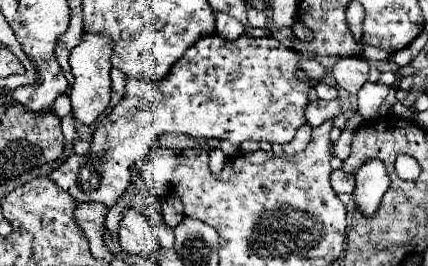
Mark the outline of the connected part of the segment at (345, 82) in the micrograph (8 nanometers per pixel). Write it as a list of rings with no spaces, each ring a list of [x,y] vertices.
[[[359,55],[341,57],[333,65],[331,73],[341,89],[345,89],[349,93],[357,93],[361,89],[361,85],[367,81],[369,63],[367,63],[367,59],[363,59]]]

